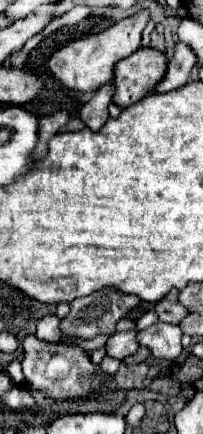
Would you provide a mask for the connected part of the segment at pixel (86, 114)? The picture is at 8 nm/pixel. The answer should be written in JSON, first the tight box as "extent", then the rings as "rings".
{"extent":[80,83,114,129],"rings":[[[108,83],[108,85],[102,85],[86,105],[82,105],[80,117],[90,129],[102,127],[106,123],[106,119],[110,117],[108,105],[112,101],[112,95],[114,95],[114,85]]]}

